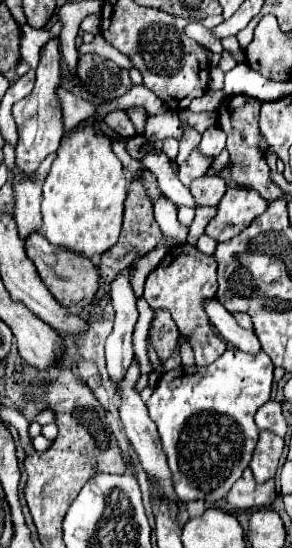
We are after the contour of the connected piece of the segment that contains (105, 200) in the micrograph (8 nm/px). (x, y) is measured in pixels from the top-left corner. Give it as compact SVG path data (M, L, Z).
M93 127L65 133L57 159L43 183L41 213L45 239L85 257L105 253L119 239L125 195L127 173L111 151L109 139L95 135Z

